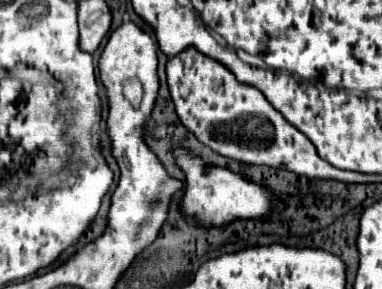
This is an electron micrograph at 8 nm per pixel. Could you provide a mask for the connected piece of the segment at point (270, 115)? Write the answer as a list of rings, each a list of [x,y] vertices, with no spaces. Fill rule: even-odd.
[[[195,48],[181,52],[181,56],[169,58],[167,82],[169,82],[171,98],[175,102],[175,112],[179,114],[179,120],[183,122],[183,126],[189,128],[201,144],[209,146],[211,150],[219,152],[225,158],[245,162],[245,164],[267,164],[267,166],[287,168],[291,172],[307,176],[307,178],[331,178],[331,180],[361,180],[361,178],[365,178],[365,174],[351,172],[351,170],[339,170],[335,166],[329,166],[325,160],[321,160],[315,146],[309,142],[309,138],[305,134],[301,134],[295,126],[291,126],[265,100],[265,96],[257,88],[239,84],[237,78],[223,64],[217,64],[217,60],[203,56]]]

